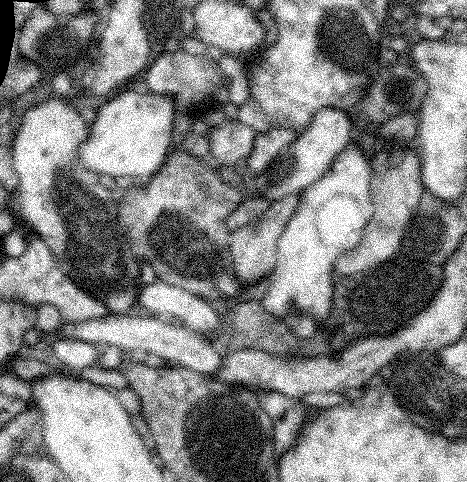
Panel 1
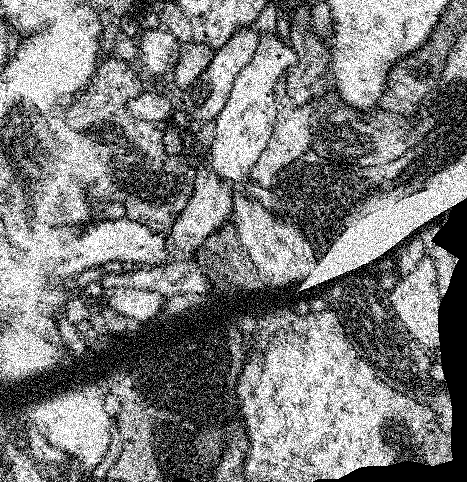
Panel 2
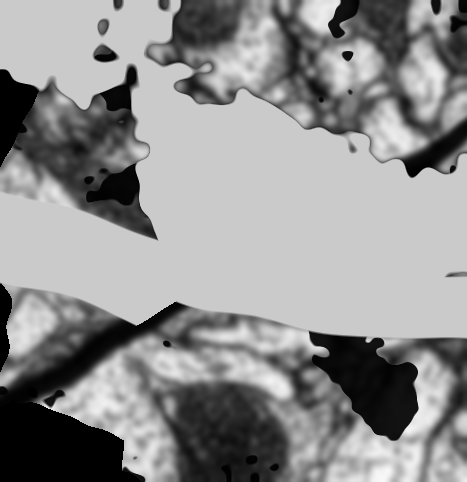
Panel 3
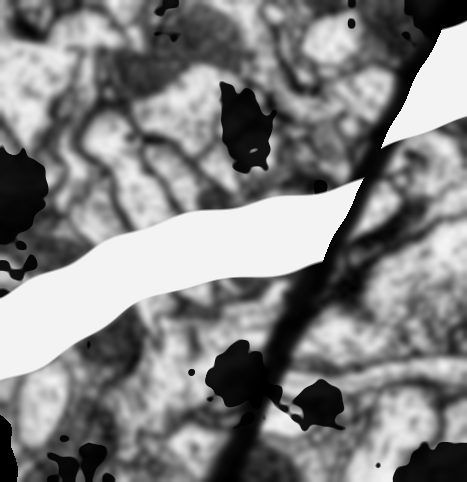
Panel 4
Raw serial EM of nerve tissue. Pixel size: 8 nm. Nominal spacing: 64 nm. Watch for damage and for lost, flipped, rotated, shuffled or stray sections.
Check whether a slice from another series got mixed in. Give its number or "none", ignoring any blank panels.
none

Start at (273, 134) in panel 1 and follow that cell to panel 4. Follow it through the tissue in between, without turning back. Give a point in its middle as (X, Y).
(216, 165)

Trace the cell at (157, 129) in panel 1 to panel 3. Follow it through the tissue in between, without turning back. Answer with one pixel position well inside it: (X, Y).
(388, 150)

